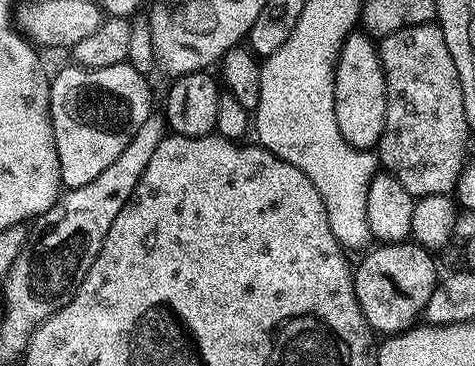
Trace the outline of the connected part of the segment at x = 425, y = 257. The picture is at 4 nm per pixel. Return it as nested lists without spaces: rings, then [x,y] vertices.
[[[414,241],[370,248],[353,271],[359,307],[374,334],[392,335],[414,328],[422,320],[427,299],[439,280],[434,254]]]

